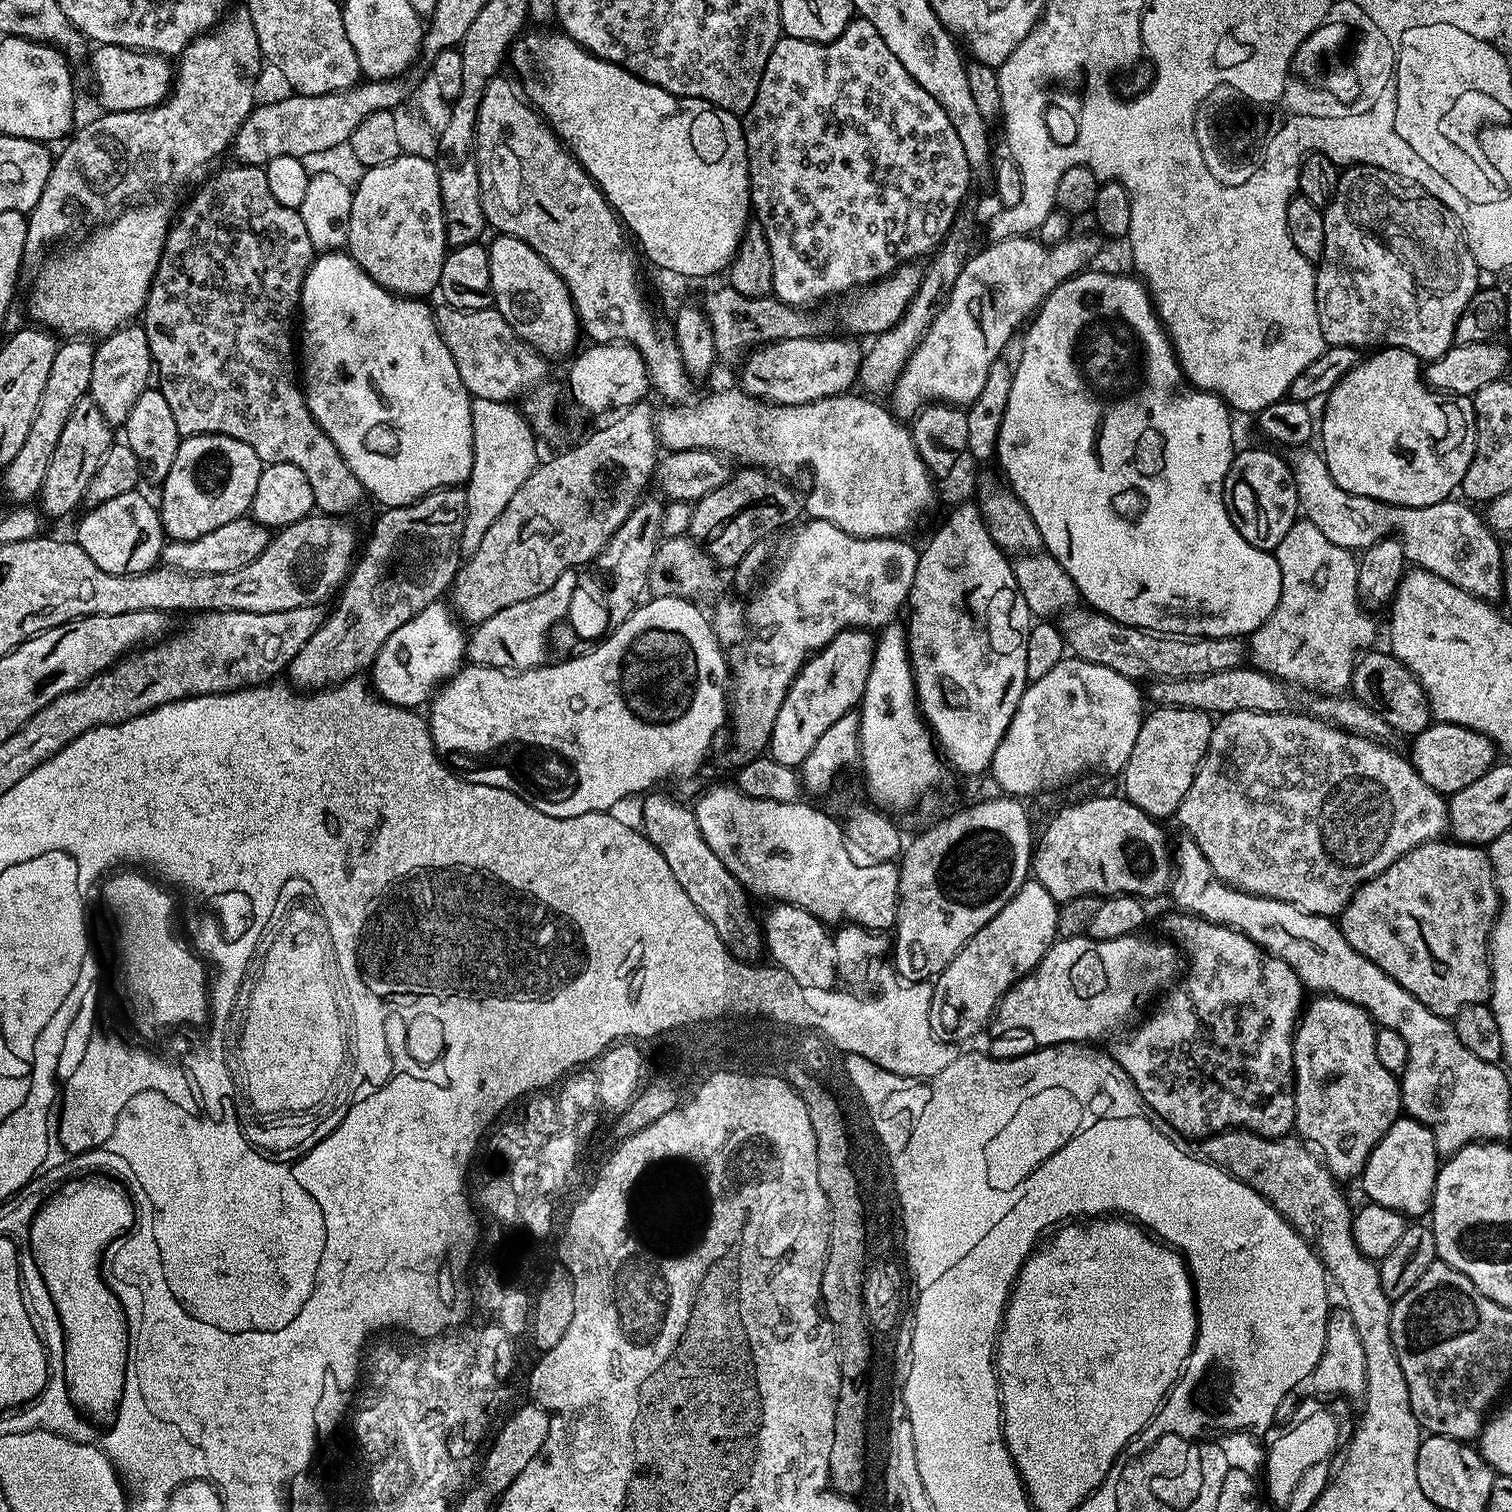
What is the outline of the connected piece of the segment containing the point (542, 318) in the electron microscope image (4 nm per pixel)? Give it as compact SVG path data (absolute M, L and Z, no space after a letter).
M503 234L495 238L497 240L493 244L487 245L487 250L490 258L492 302L496 311L500 312L502 318L506 318L506 322L519 334L520 338L531 348L535 348L541 356L553 358L552 356L564 356L567 352L575 353L576 343L582 340L582 327L566 282L562 282L560 275L526 242Z

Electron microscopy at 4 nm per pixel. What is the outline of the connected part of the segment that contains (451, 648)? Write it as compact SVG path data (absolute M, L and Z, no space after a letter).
M437 602L426 606L426 610L406 622L406 626L398 629L380 647L379 654L372 661L370 675L371 683L381 699L416 710L421 707L419 704L427 705L437 689L456 675L466 656L466 636L460 633L456 625L457 617L445 604Z

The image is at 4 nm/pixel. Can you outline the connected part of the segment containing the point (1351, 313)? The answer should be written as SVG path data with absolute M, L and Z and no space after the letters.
M1353 164L1341 171L1340 181L1332 196L1332 203L1324 208L1324 221L1326 222L1326 246L1316 268L1316 309L1325 345L1337 344L1357 350L1388 345L1393 348L1410 350L1424 362L1434 361L1442 354L1446 354L1455 341L1458 318L1462 310L1466 310L1472 295L1478 290L1476 279L1481 279L1482 276L1480 269L1476 267L1475 258L1470 254L1468 237L1464 235L1463 227L1457 216L1441 200L1422 191L1416 185L1400 179L1393 172L1375 168L1369 164Z

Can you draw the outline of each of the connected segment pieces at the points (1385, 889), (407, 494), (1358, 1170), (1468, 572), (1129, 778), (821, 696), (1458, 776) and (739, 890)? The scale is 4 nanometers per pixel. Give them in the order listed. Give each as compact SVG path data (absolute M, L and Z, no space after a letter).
M1441 838L1419 844L1417 848L1410 850L1402 858L1398 858L1398 862L1394 862L1389 868L1382 870L1382 874L1378 874L1373 880L1368 880L1365 884L1361 884L1352 896L1352 901L1340 913L1338 923L1340 933L1344 935L1346 942L1350 942L1350 946L1354 946L1354 950L1358 950L1358 954L1362 954L1367 960L1377 964L1387 976L1394 978L1394 982L1398 982L1398 986L1402 986L1407 992L1414 994L1414 998L1418 998L1418 1002L1422 1002L1422 1006L1426 1006L1439 1016L1454 1018L1458 1014L1458 1010L1462 1010L1462 1006L1488 1004L1491 1001L1490 941L1492 930L1496 927L1496 915L1500 913L1500 892L1496 888L1496 875L1492 869L1492 859L1483 847L1459 842L1447 844L1446 841L1447 839Z
M328 250L313 259L308 273L304 276L304 287L300 289L299 315L304 315L304 321L298 324L298 356L302 361L302 391L308 401L310 414L316 419L316 424L334 442L338 454L354 470L358 482L365 493L376 500L381 500L388 508L402 508L406 504L415 504L423 496L437 492L439 488L460 486L467 481L472 472L472 423L470 422L470 406L472 397L468 395L468 387L462 382L458 366L440 333L433 305L428 305L420 298L398 296L395 292L387 292L381 284L374 282L362 266L352 259L344 250Z
M1313 996L1303 1009L1292 1040L1296 1075L1295 1131L1304 1132L1303 1139L1318 1149L1337 1181L1345 1182L1351 1176L1359 1177L1363 1173L1374 1146L1378 1146L1386 1130L1390 1130L1392 1123L1401 1115L1400 1081L1386 1070L1386 1066L1382 1066L1382 1062L1378 1062L1378 1054L1374 1050L1378 1025L1368 1011L1338 996Z
M1308 450L1297 451L1300 453L1290 460L1292 477L1296 479L1296 493L1307 519L1313 520L1324 531L1326 538L1330 538L1330 542L1349 550L1363 550L1396 533L1404 543L1405 557L1413 565L1446 578L1483 600L1504 600L1501 541L1481 515L1479 518L1467 508L1470 506L1463 499L1449 498L1434 506L1421 508L1400 508L1396 504L1384 504L1374 498L1350 494L1342 490L1334 478L1330 478L1330 470L1319 451L1304 451Z
M1156 706L1153 709L1145 715L1138 730L1138 742L1130 750L1130 762L1126 762L1122 773L1122 792L1130 803L1150 817L1175 817L1204 760L1214 720L1209 713L1193 708Z
M849 630L839 632L825 648L813 652L808 660L800 667L799 674L788 687L786 698L782 702L782 710L778 710L778 718L774 718L772 738L770 741L770 755L772 759L782 762L782 766L799 769L805 758L814 750L818 738L842 718L842 714L853 711L864 699L866 678L870 678L870 666L876 656L876 641L873 633L868 630Z
M1433 722L1426 730L1422 730L1411 741L1412 767L1435 792L1451 794L1462 790L1462 786L1470 786L1470 782L1478 782L1486 770L1490 770L1498 760L1496 742L1485 732L1476 732L1461 724Z
M652 790L643 797L644 805L640 808L642 831L646 839L655 846L662 858L666 858L674 878L678 878L678 886L686 890L690 902L698 906L698 910L718 930L729 949L732 948L740 956L756 956L764 948L762 924L752 917L752 904L749 893L740 881L733 878L730 870L722 866L718 854L706 846L706 838L702 838L702 830L698 830L698 818L691 807L688 808L675 795L663 796L660 790Z

